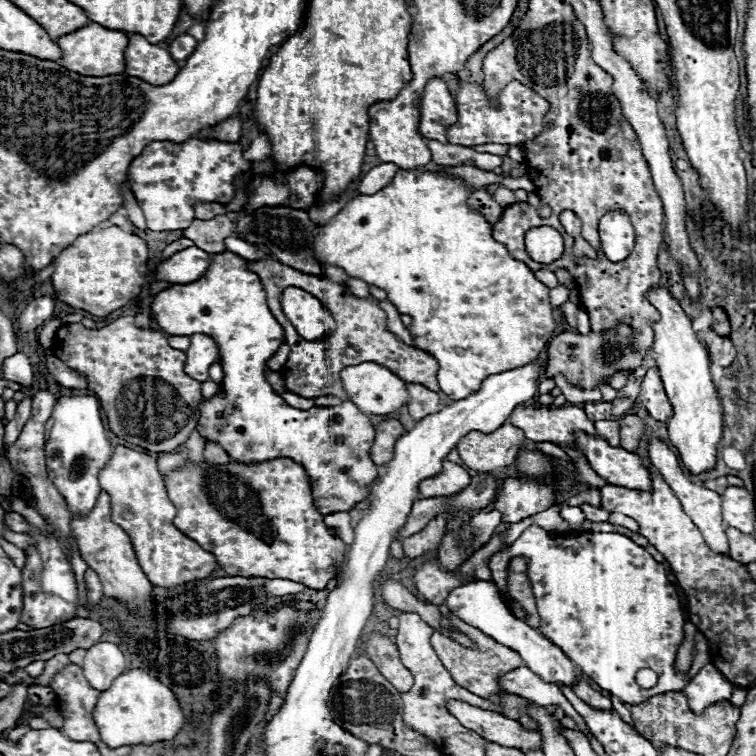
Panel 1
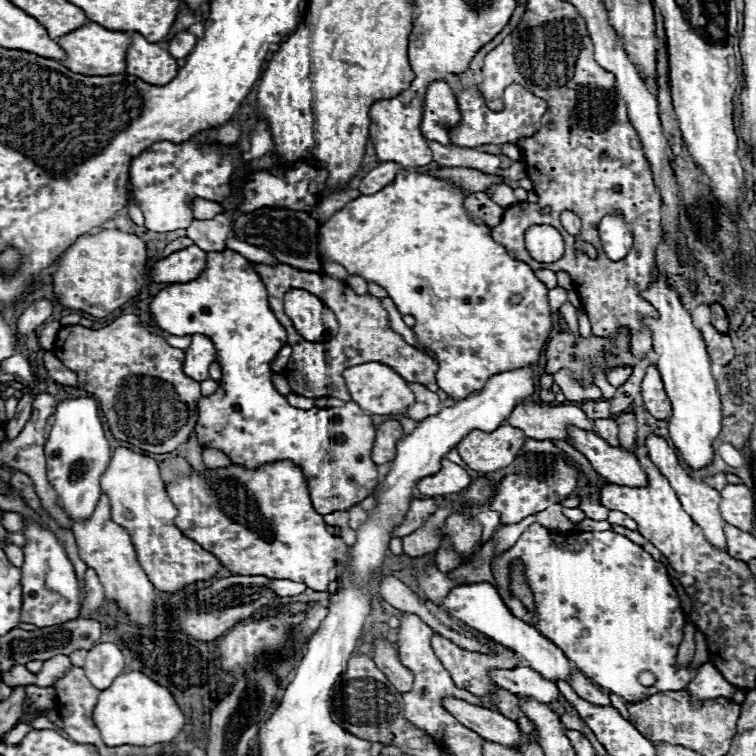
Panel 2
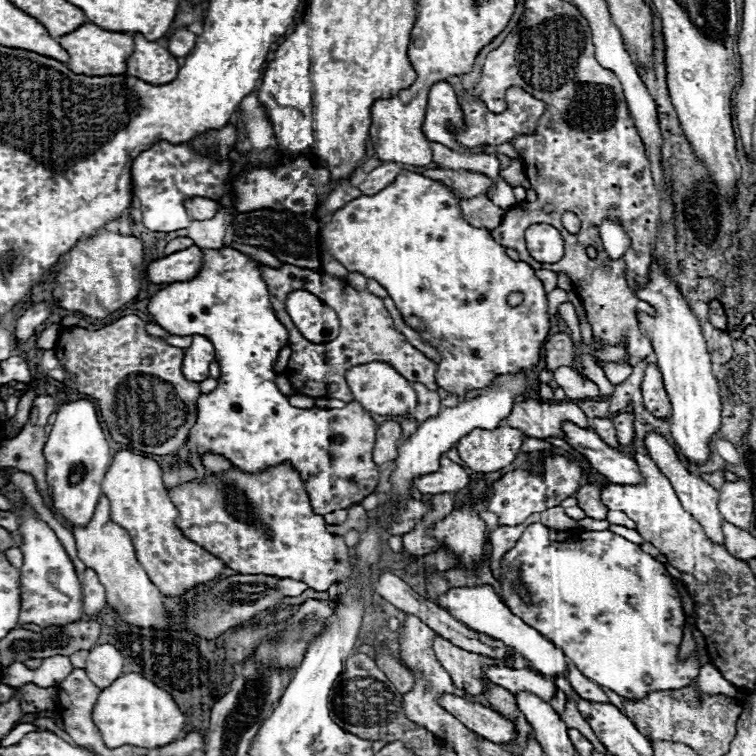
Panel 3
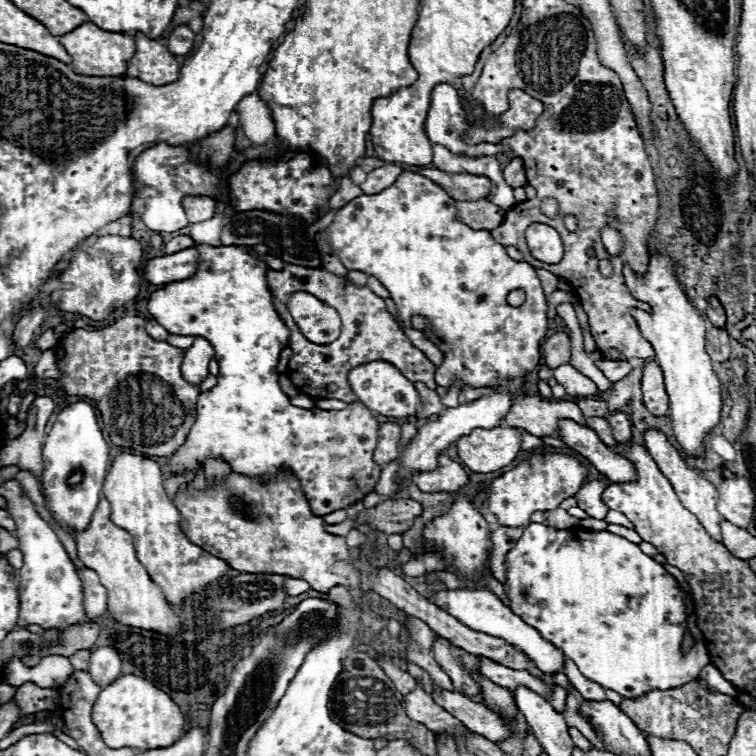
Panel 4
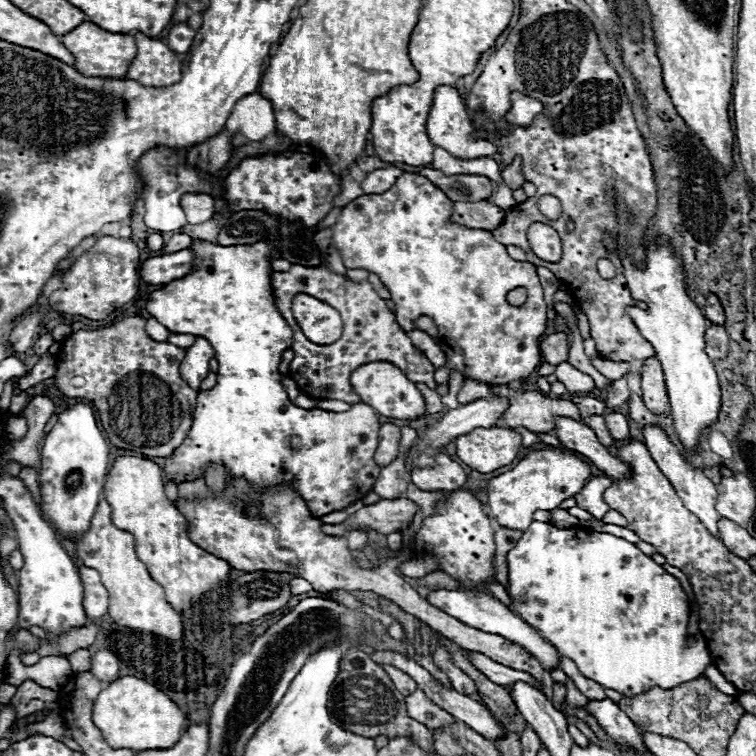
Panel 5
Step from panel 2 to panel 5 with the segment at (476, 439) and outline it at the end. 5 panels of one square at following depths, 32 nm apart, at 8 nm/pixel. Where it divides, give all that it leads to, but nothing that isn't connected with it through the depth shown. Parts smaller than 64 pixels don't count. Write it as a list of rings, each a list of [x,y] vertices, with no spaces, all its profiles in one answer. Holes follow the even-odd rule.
[[[476,428],[456,438],[456,456],[478,472],[508,466],[520,450],[520,434],[506,428]]]

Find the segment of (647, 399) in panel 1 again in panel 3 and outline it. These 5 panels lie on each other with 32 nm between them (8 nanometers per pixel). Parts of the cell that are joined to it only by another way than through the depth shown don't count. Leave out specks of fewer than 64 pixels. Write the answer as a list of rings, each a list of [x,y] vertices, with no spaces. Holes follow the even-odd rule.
[[[648,364],[642,380],[642,396],[644,396],[644,406],[648,412],[656,418],[668,418],[670,416],[670,400],[664,390],[662,382],[662,372],[656,364]]]

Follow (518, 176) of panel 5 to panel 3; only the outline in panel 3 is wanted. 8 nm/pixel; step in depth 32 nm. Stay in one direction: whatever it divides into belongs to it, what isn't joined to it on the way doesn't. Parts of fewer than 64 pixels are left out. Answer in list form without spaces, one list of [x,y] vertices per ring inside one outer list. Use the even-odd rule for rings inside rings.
[[[519,159],[512,160],[508,168],[500,171],[500,175],[512,187],[520,186],[520,183],[526,179],[525,168]]]

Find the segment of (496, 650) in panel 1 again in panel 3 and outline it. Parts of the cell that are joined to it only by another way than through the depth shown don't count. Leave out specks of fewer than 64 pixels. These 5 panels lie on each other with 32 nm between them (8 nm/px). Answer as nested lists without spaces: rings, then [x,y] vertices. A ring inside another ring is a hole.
[[[436,636],[434,638],[434,652],[436,652],[436,658],[438,658],[438,662],[446,668],[446,672],[450,674],[450,678],[452,678],[452,682],[454,682],[454,686],[456,688],[460,688],[460,690],[464,690],[466,694],[470,694],[470,696],[478,696],[478,694],[482,694],[484,692],[484,672],[482,672],[482,668],[486,666],[486,664],[504,664],[504,660],[492,660],[492,658],[486,658],[486,656],[476,656],[476,654],[472,654],[472,652],[464,652],[462,648],[458,648],[458,646],[454,646],[454,644],[450,644],[446,638],[442,638],[442,636]]]

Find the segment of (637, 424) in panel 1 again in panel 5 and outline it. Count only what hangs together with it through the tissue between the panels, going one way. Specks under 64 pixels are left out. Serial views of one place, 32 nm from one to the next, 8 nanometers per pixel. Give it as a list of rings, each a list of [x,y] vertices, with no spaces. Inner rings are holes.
[[[610,412],[610,414],[604,416],[604,422],[606,422],[606,428],[610,430],[610,434],[612,434],[614,440],[628,440],[628,438],[630,438],[628,420],[626,420],[624,414]]]

